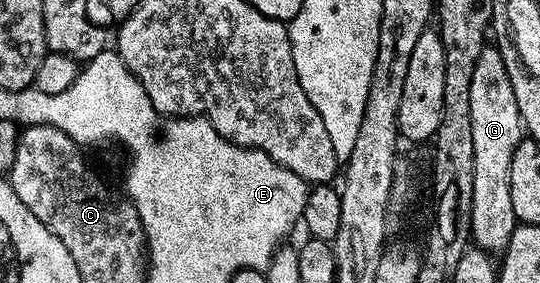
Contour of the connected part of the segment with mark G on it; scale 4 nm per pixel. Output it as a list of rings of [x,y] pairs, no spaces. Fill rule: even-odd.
[[[493,44],[482,47],[480,60],[472,72],[472,224],[473,245],[487,252],[505,251],[512,232],[519,225],[512,212],[510,168],[512,152],[524,137],[522,117],[512,96],[511,67],[506,66],[502,54]]]

